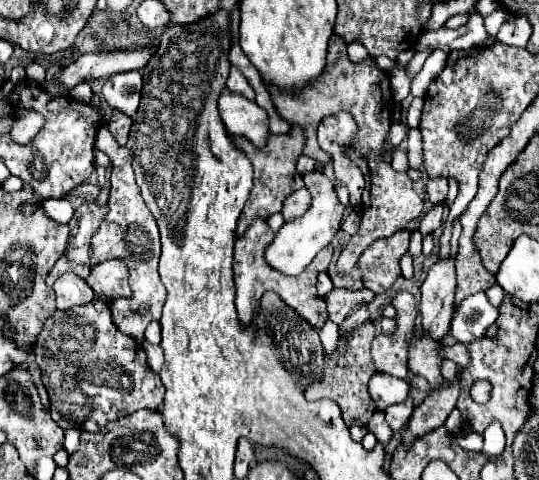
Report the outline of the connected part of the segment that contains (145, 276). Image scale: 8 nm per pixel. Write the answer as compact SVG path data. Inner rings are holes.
M102 123L96 135L96 147L102 149L110 161L112 161L112 177L110 177L110 199L108 199L108 215L102 221L100 229L92 237L92 257L96 261L108 261L108 259L122 259L130 271L130 289L132 295L130 299L116 299L110 305L114 325L136 339L138 343L144 343L144 329L152 323L158 321L162 315L164 299L166 299L166 289L160 283L158 277L158 259L160 259L160 235L158 235L158 225L156 219L152 217L150 209L146 207L140 187L134 179L132 171L132 153L118 145L118 141L112 137L108 131L108 125Z

